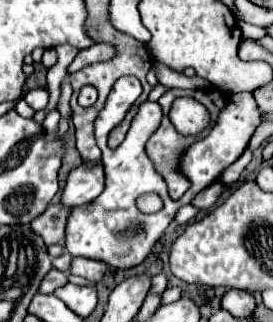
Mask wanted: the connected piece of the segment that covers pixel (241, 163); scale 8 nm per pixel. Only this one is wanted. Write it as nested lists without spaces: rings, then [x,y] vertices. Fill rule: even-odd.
[[[244,151],[242,153],[242,157],[236,161],[236,163],[232,163],[224,173],[222,173],[222,177],[218,179],[222,185],[230,185],[230,183],[234,183],[234,181],[238,181],[238,177],[240,177],[240,173],[244,171],[244,167],[250,163],[250,159],[252,159],[252,151]]]

